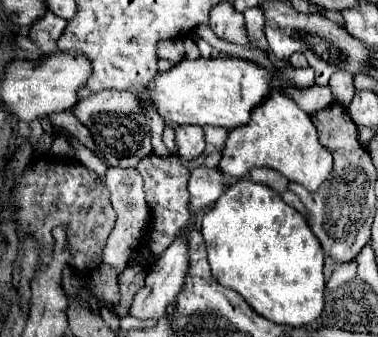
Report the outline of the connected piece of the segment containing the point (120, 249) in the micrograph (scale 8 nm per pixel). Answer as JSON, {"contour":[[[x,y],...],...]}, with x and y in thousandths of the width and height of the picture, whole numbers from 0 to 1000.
{"contour":[[[291,493],[286,510],[280,510],[280,552],[286,552],[286,570],[291,570],[291,593],[296,593],[296,611],[312,635],[312,653],[307,653],[307,671],[302,682],[291,688],[286,700],[286,718],[275,730],[275,777],[280,783],[296,783],[296,795],[307,801],[312,813],[312,837],[317,837],[317,813],[328,807],[333,795],[333,777],[339,777],[339,748],[344,748],[344,730],[370,724],[376,712],[376,694],[386,694],[386,665],[397,659],[397,623],[386,611],[386,588],[381,588],[381,546],[376,546],[376,528],[360,499],[312,499],[312,493]]]}

